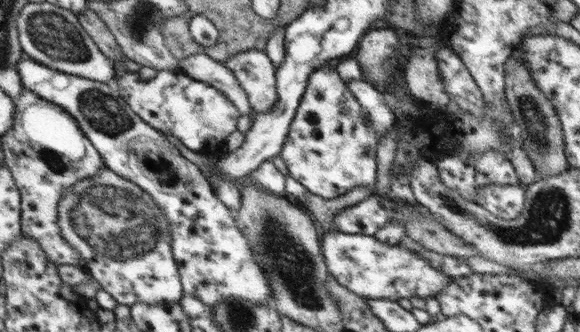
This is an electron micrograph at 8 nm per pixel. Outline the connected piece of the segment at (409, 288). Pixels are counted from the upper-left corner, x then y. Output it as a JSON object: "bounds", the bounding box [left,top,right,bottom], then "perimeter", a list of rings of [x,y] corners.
{"bounds":[321,231,453,302],"perimeter":[[[330,231],[321,234],[321,252],[329,275],[341,286],[366,299],[424,298],[434,302],[453,278],[425,262],[416,252],[399,245],[380,243],[374,235]]]}

